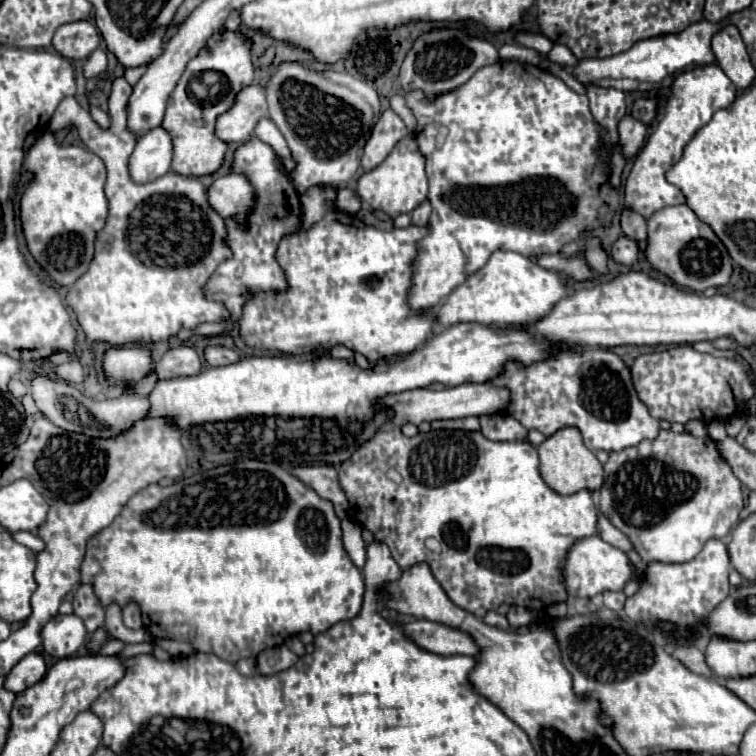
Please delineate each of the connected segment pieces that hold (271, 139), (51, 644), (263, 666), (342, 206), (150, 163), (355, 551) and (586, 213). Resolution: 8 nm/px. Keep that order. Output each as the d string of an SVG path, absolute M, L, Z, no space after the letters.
M261 118L255 126L255 136L267 144L271 144L271 148L275 148L275 152L279 154L279 158L283 160L283 166L287 168L287 172L293 172L295 170L295 160L291 156L291 150L287 146L287 140L285 136L279 132L279 128L275 126L273 120L269 118Z
M59 614L43 626L41 638L47 654L55 658L65 658L65 656L73 656L79 650L79 646L87 638L87 630L79 616Z
M277 646L271 650L263 650L257 656L257 670L261 674L275 674L275 672L291 668L297 660L299 660L299 656L293 654L287 646Z
M335 188L335 192L337 192L335 206L339 210L349 212L349 214L357 214L361 210L361 200L355 194L355 190L351 190L351 188Z
M153 128L139 138L131 158L129 176L135 184L147 184L171 170L171 136L163 128Z
M343 520L343 546L353 560L353 564L365 564L365 542L361 538L361 526L355 524L353 520Z
M499 60L491 66L483 66L479 72L475 72L465 84L461 84L455 90L441 92L437 96L427 96L423 90L397 90L411 112L415 114L419 126L415 132L419 150L427 156L427 178L429 178L429 196L427 200L433 206L433 214L427 224L427 234L417 242L417 254L411 260L411 286L407 292L407 304L415 312L431 312L435 310L445 296L449 296L459 284L463 284L473 272L477 272L493 252L497 250L513 250L519 252L531 260L535 260L541 254L559 254L563 244L571 240L579 240L585 232L591 232L599 226L609 226L611 218L619 212L619 192L611 188L609 184L609 162L601 160L597 154L599 146L599 128L597 122L591 116L589 110L589 98L575 94L561 78L555 74L541 70L531 64L521 64L521 62L507 62Z

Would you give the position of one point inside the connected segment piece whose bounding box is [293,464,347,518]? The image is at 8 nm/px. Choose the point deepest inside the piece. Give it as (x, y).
(323, 479)

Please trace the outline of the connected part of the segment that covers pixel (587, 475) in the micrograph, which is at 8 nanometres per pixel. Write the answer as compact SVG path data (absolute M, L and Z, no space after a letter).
M563 428L539 446L539 472L545 484L557 494L575 494L579 490L599 490L603 484L603 468L595 454L585 448L577 428Z

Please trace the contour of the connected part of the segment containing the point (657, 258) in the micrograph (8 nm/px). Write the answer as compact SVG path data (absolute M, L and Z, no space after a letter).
M687 204L665 206L651 214L647 220L647 246L645 260L657 272L663 272L677 286L689 288L693 292L703 292L709 286L723 286L729 282L733 272L733 262L721 244L719 238L711 232L707 224L703 224Z

